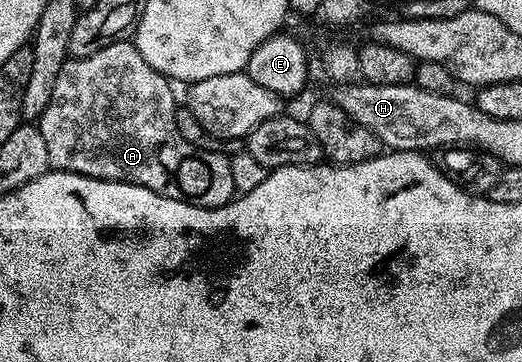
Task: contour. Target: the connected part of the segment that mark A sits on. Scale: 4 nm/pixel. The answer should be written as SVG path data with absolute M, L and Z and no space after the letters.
M120 40L109 44L105 48L101 48L101 52L93 52L93 56L68 57L61 72L57 72L57 84L53 84L53 96L49 96L49 104L43 115L37 120L41 136L45 136L45 148L49 152L51 166L57 170L68 170L70 174L84 174L106 182L128 182L129 184L137 184L141 188L147 188L147 184L151 184L151 174L178 175L182 171L179 169L182 168L183 161L193 154L193 147L185 140L185 136L181 136L181 132L177 132L175 110L173 105L171 106L171 89L173 89L171 79L166 78L161 72L149 68L149 64L145 64L145 56L141 56L141 52L131 40Z

